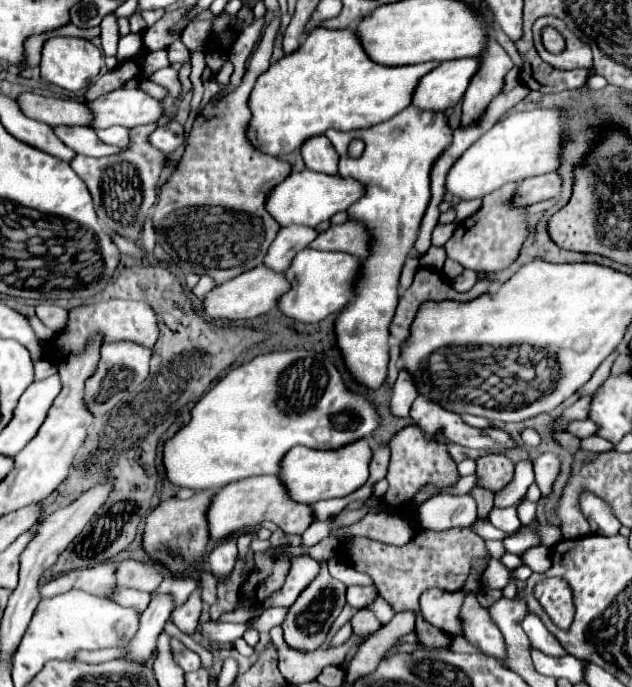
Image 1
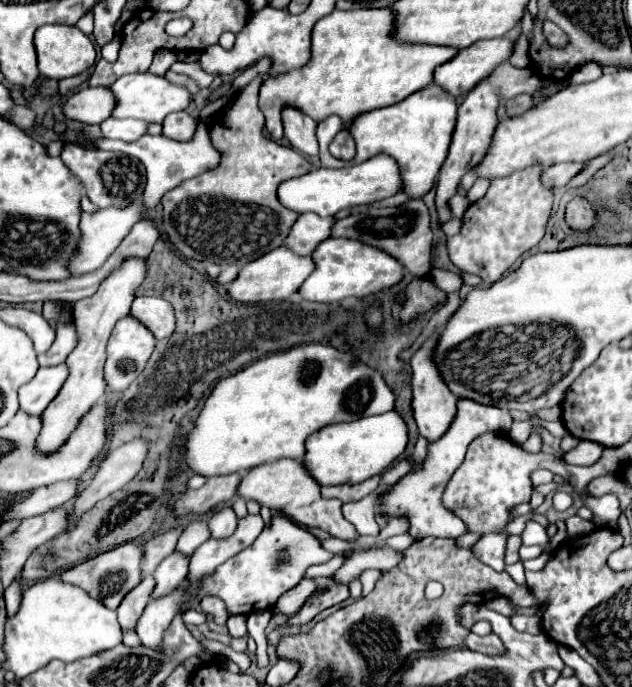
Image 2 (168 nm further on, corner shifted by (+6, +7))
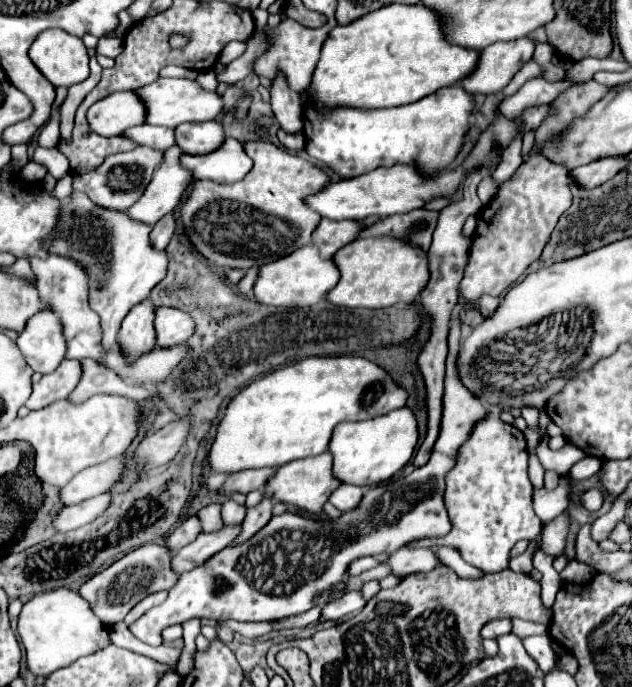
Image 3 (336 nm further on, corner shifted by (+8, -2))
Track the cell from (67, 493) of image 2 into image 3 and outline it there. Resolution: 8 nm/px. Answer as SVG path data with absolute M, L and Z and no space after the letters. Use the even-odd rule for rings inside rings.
M118 456L114 460L108 460L106 464L82 470L60 490L60 502L72 506L92 496L108 492L120 480L122 466L124 466L124 456Z

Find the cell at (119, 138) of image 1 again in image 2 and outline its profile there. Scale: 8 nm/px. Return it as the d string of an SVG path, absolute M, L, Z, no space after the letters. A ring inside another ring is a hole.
M106 119L100 129L108 139L122 139L122 141L136 141L140 135L148 133L148 121L138 119Z

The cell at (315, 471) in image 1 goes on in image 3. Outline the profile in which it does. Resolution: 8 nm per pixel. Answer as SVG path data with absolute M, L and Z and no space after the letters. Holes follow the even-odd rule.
M400 408L374 420L338 424L328 444L328 452L332 454L332 472L336 480L340 480L342 484L378 486L408 464L416 448L416 442L418 428L410 408Z

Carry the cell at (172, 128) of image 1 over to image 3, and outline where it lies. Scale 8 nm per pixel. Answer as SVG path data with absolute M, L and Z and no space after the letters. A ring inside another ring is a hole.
M194 122L176 126L174 134L176 146L180 146L186 154L206 154L222 144L224 130L218 122Z

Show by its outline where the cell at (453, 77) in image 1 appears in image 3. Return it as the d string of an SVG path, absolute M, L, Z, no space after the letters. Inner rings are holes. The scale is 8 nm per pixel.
M518 38L518 40L512 40L512 42L496 42L496 44L488 46L488 48L484 48L480 52L478 64L472 70L472 74L468 74L466 78L462 78L458 84L468 94L496 94L496 92L500 92L510 82L510 78L522 68L522 64L532 58L534 44L536 42L530 40L530 38Z

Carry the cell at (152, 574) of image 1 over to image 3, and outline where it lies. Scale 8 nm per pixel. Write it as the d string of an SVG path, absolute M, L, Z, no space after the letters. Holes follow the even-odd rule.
M190 516L190 518L186 518L186 520L166 538L166 548L170 548L170 552L178 552L180 548L184 548L184 546L190 544L192 540L196 540L198 534L200 534L198 518L196 518L196 516Z

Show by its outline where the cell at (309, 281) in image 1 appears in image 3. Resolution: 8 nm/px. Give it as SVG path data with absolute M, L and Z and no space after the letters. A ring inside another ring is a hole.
M358 238L334 254L334 264L340 270L338 284L326 294L334 306L346 308L388 308L394 304L410 304L426 286L428 268L426 254L412 244L402 244L390 238Z

